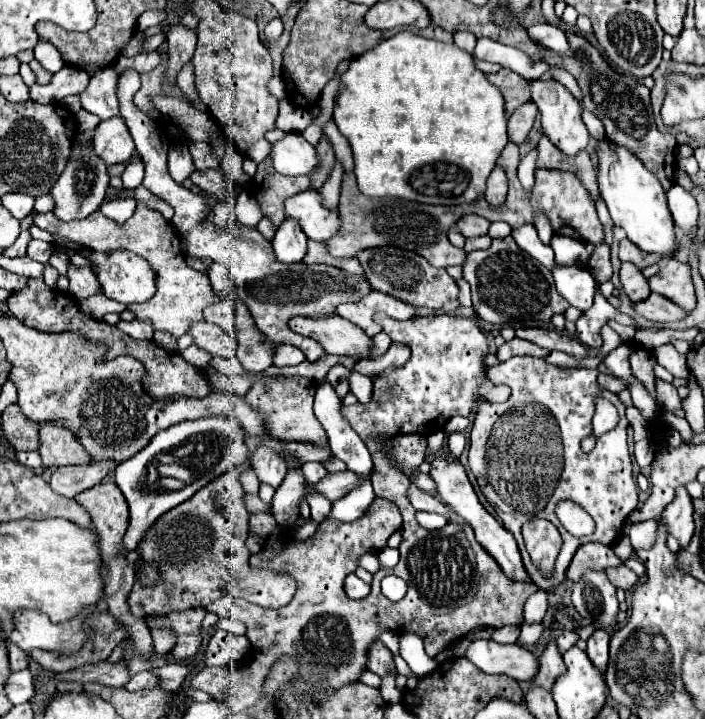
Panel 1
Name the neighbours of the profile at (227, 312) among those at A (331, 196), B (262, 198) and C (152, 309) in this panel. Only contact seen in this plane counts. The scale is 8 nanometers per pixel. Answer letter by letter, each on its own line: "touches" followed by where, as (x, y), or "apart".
A: apart
B: apart
C: touches (207, 305)

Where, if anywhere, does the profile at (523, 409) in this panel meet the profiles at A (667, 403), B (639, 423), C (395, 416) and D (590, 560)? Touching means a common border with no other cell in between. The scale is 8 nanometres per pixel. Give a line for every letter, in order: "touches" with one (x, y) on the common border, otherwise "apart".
A: apart
B: touches (626, 417)
C: touches (495, 385)
D: touches (578, 547)

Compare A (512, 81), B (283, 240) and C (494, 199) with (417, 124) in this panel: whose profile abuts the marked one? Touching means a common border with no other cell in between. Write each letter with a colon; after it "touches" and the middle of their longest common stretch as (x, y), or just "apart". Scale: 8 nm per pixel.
A: touches (499, 91)
B: apart
C: touches (486, 180)

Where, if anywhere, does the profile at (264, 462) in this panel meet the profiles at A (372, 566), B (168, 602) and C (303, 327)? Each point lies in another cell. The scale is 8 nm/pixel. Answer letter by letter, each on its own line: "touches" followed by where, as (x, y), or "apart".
A: apart
B: touches (271, 451)
C: apart

